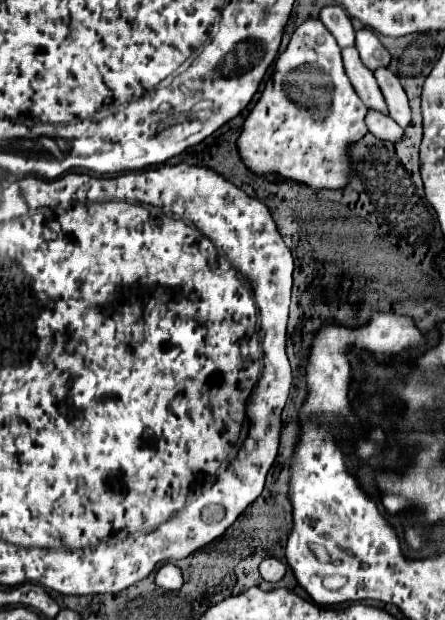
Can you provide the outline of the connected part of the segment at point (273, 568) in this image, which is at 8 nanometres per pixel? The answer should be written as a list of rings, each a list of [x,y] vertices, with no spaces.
[[[267,557],[267,559],[261,561],[259,571],[261,571],[261,577],[263,577],[265,581],[275,583],[275,581],[279,581],[279,579],[285,575],[285,563],[279,561],[277,557]]]

